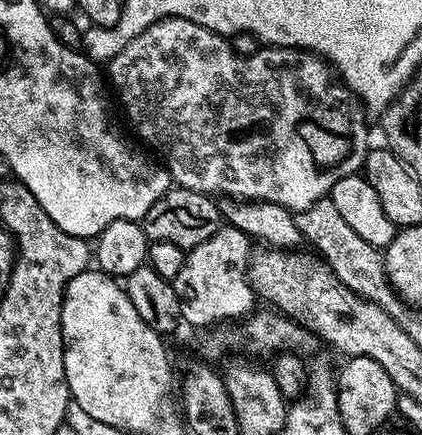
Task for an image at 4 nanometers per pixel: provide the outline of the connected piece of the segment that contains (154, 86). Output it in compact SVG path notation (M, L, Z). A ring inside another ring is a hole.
M161 18L158 22L150 24L143 32L139 32L139 36L135 36L135 40L128 42L123 48L123 52L119 52L119 56L115 56L108 62L107 78L110 83L113 81L117 85L121 106L125 109L130 124L137 129L138 136L151 149L161 153L162 159L160 158L160 161L167 164L170 179L176 185L200 194L224 196L251 202L270 202L296 212L303 208L309 208L315 200L332 195L335 184L339 184L339 180L343 180L343 176L358 173L364 167L365 155L371 146L367 120L369 118L361 99L341 81L335 73L334 67L320 54L313 53L312 50L299 50L295 46L265 46L257 49L254 54L236 54L233 51L232 41L224 34L217 34L214 30L203 28L203 24L195 24L191 20ZM315 120L323 120L325 126L329 126L329 128L345 130L345 162L339 160L339 172L333 172L331 176L317 176L317 172L315 172L317 166L313 164L311 152L307 148L307 136L301 136L301 130L305 128L305 124L311 124Z

